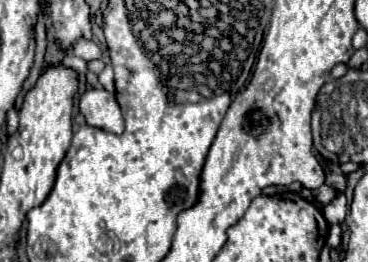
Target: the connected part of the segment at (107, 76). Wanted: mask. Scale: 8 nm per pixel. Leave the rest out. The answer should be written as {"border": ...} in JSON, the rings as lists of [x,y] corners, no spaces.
{"border":[[[107,65],[107,67],[103,69],[103,73],[99,75],[99,83],[101,83],[109,93],[115,91],[115,79],[113,79],[113,67],[111,67],[111,65]]]}

